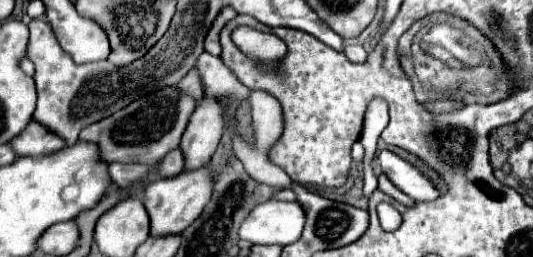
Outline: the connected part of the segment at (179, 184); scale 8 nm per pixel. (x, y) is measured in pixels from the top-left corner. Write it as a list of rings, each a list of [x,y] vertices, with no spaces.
[[[209,166],[203,170],[193,170],[193,172],[181,172],[175,178],[165,178],[165,180],[153,180],[143,192],[141,200],[147,208],[147,214],[151,218],[151,236],[153,238],[163,238],[163,236],[179,236],[199,214],[203,212],[203,206],[211,198],[211,186],[213,186],[213,174]]]

